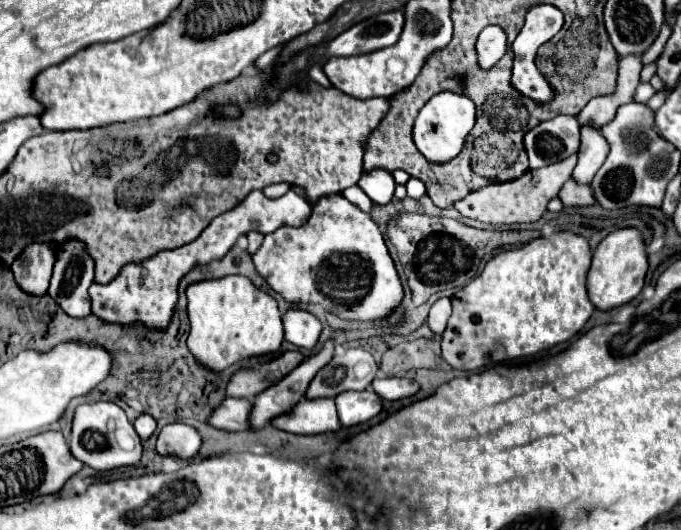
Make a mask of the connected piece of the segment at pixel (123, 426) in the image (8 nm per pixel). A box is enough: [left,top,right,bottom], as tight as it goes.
[70,402,142,472]

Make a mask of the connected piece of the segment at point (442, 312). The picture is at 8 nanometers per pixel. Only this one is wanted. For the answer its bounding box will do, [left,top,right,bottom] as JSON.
[428,298,452,336]

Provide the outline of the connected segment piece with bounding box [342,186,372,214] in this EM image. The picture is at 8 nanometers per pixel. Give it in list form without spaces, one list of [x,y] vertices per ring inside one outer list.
[[[350,186],[350,188],[346,188],[346,190],[342,192],[342,196],[346,196],[356,208],[360,206],[362,212],[370,214],[370,210],[372,210],[372,200],[370,200],[358,186]]]

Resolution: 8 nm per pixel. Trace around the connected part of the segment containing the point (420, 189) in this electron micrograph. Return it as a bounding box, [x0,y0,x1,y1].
[406,178,426,198]

